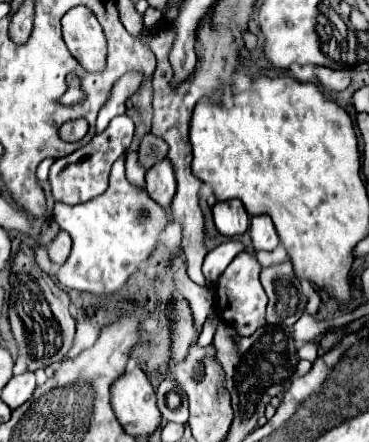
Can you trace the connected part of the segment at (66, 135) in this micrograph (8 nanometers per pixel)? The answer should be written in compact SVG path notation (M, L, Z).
M75 119L75 121L67 121L65 125L61 125L59 129L59 137L63 141L69 141L69 143L75 143L79 139L83 139L83 135L87 133L89 125L85 119Z

